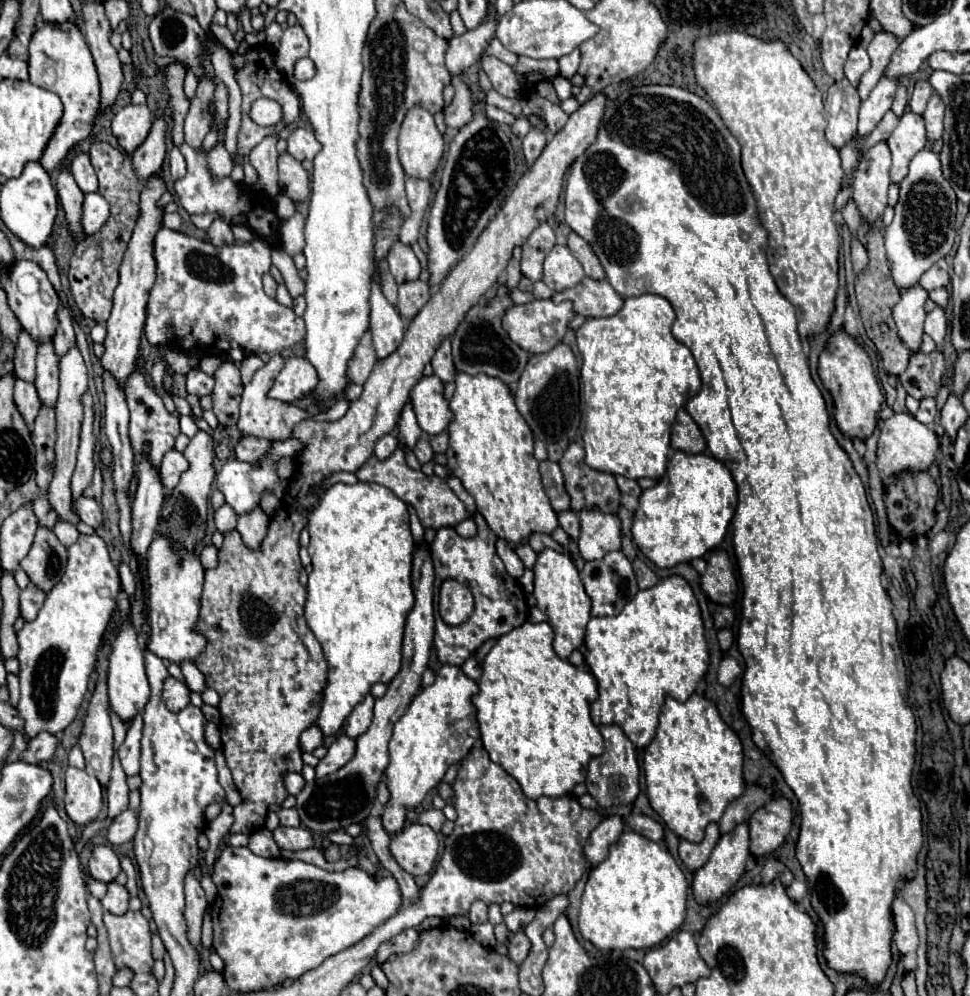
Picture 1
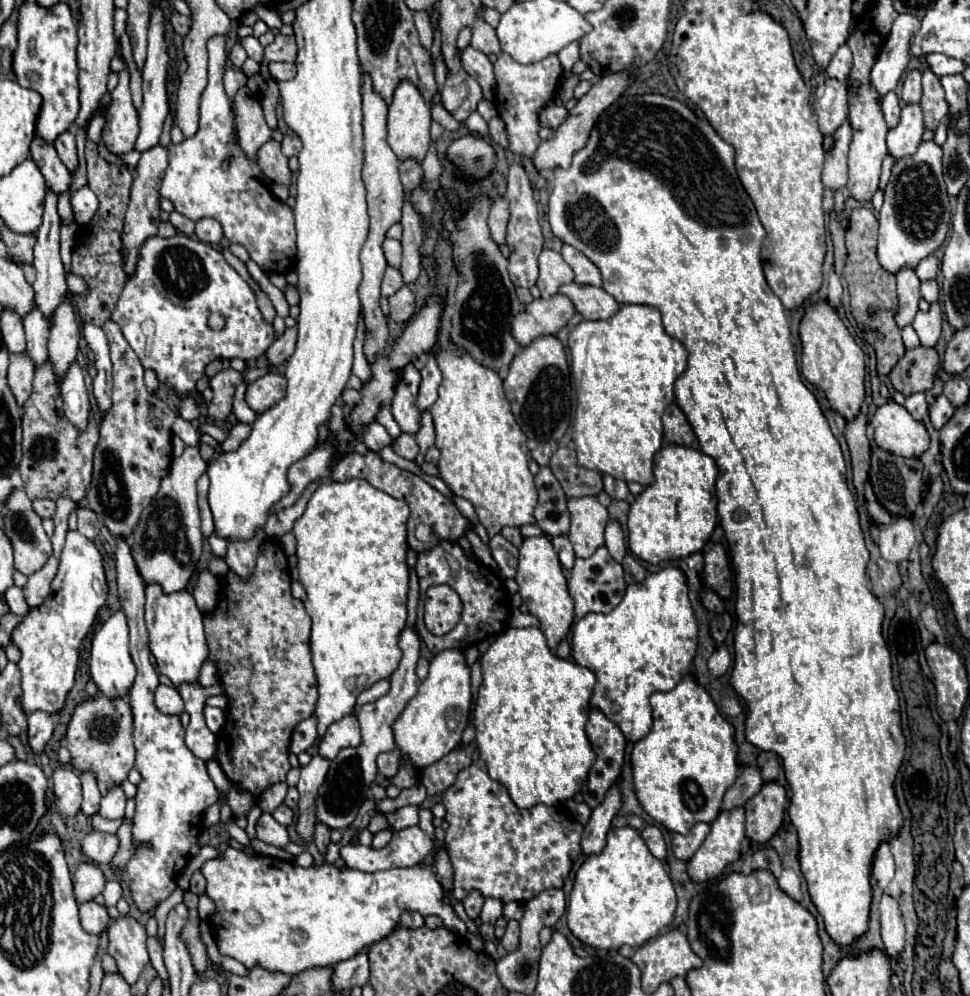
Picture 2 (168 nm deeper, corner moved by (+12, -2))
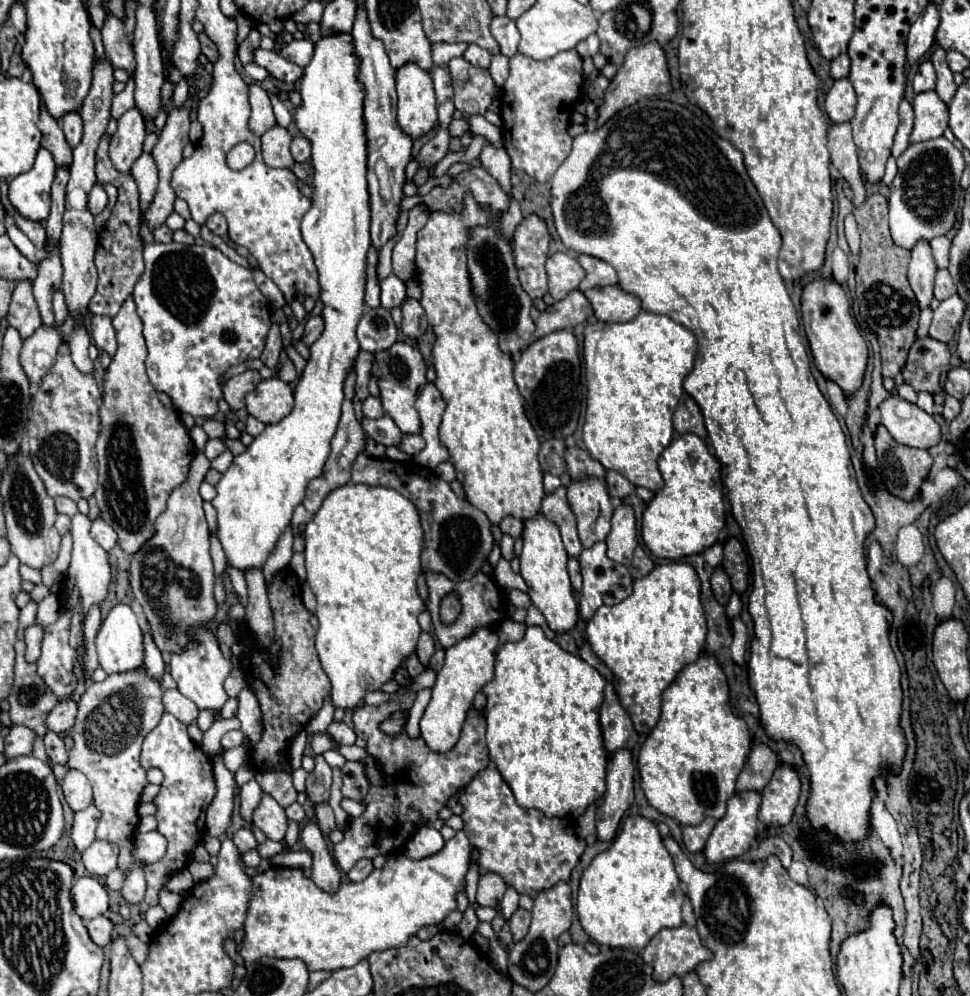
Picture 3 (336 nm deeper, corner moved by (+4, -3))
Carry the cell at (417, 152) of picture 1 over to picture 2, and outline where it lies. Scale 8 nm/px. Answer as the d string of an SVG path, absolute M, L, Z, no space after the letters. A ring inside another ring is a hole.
M409 80L399 82L393 92L393 102L389 104L389 116L387 116L387 132L389 132L387 142L399 156L399 160L415 158L421 162L425 158L425 152L431 144L429 126L431 126L431 106L423 100L419 88Z

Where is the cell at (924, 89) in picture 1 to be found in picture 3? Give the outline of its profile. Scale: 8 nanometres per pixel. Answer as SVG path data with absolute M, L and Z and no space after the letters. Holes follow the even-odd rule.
M929 59L919 63L919 71L913 77L913 91L915 93L925 93L925 91L933 91L935 89L935 69L931 65Z

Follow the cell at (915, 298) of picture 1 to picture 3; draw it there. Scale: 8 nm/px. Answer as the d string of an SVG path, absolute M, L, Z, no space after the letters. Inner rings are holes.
M925 241L917 243L917 247L911 251L911 261L909 261L909 285L915 293L921 309L929 307L929 303L933 299L935 271L937 271L937 267L935 267L929 243L925 243Z

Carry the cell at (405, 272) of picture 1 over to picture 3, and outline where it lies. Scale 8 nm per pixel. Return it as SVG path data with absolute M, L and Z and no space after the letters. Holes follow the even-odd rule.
M389 275L385 277L381 283L381 307L391 309L391 307L399 307L403 303L405 295L405 283L397 277L397 275Z

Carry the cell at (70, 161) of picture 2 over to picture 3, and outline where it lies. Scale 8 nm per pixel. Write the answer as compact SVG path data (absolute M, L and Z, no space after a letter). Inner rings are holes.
M69 113L61 119L61 129L65 133L65 139L69 143L71 149L75 149L83 137L83 121L79 117L79 113Z

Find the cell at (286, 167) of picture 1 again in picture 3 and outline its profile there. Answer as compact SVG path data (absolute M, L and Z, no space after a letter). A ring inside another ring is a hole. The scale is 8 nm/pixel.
M275 125L261 137L261 143L263 143L263 161L267 167L275 167L275 169L291 169L293 167L295 161L289 151L291 135L287 133L287 129Z

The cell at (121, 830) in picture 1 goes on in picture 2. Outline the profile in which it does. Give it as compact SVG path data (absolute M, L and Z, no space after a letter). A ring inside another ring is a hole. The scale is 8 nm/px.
M89 832L81 842L81 852L93 864L109 864L119 848L119 838L115 834L105 832Z

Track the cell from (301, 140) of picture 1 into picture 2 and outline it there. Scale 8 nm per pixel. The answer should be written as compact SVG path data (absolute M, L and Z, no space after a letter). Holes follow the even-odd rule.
M287 134L281 144L283 144L283 154L285 154L287 158L297 156L299 150L301 150L301 140L299 140L295 134Z

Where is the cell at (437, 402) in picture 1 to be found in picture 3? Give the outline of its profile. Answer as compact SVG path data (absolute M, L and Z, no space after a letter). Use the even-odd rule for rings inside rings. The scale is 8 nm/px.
M397 341L391 349L375 353L371 375L379 377L381 403L383 403L385 413L395 421L395 425L403 433L419 433L421 431L421 419L419 419L419 413L415 409L415 399L421 393L421 389L427 385L425 371L427 371L427 365L425 365L421 353L407 343Z

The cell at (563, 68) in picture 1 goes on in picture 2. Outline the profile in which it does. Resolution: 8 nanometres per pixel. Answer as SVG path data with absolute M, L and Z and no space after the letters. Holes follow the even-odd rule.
M573 42L573 44L565 46L565 48L559 52L559 60L561 60L563 70L571 70L573 64L579 60L579 42Z

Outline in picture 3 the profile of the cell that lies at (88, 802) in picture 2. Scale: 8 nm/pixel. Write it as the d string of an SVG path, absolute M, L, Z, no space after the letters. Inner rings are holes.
M93 803L87 809L75 813L71 837L73 837L73 843L79 851L85 851L93 843L99 819L101 819L101 811Z

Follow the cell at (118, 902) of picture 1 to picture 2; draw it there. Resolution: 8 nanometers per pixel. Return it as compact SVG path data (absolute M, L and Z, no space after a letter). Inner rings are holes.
M85 902L79 906L79 916L81 916L81 926L85 932L99 936L107 924L109 924L109 914L105 906L99 906L97 902Z

